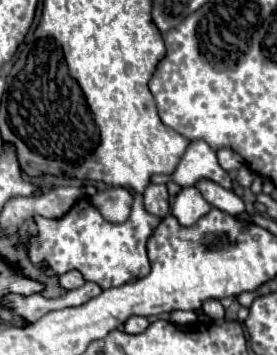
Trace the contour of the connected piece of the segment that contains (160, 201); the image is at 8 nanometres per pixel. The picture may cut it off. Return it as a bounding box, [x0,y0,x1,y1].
[145,184,169,216]

